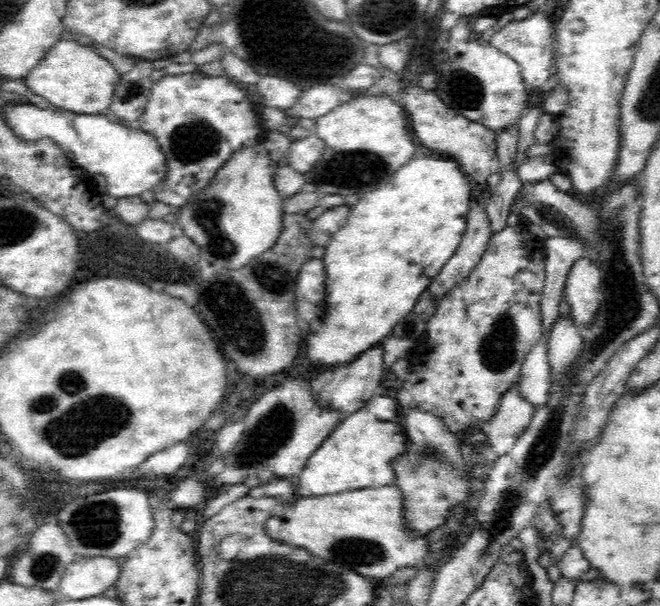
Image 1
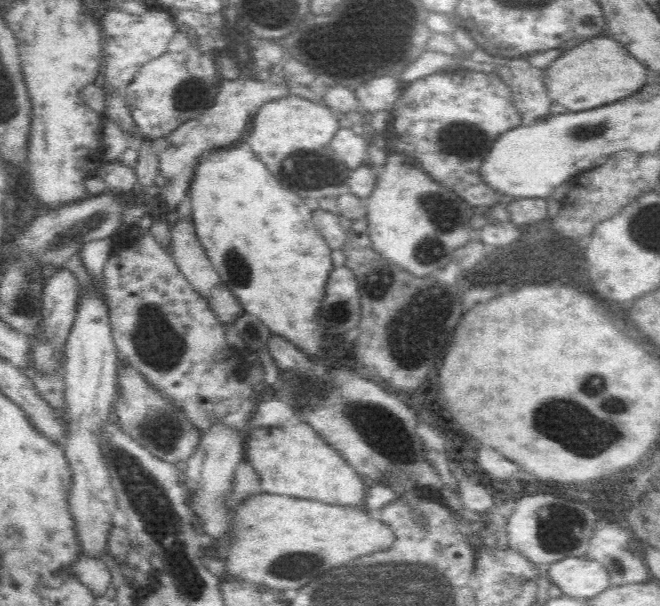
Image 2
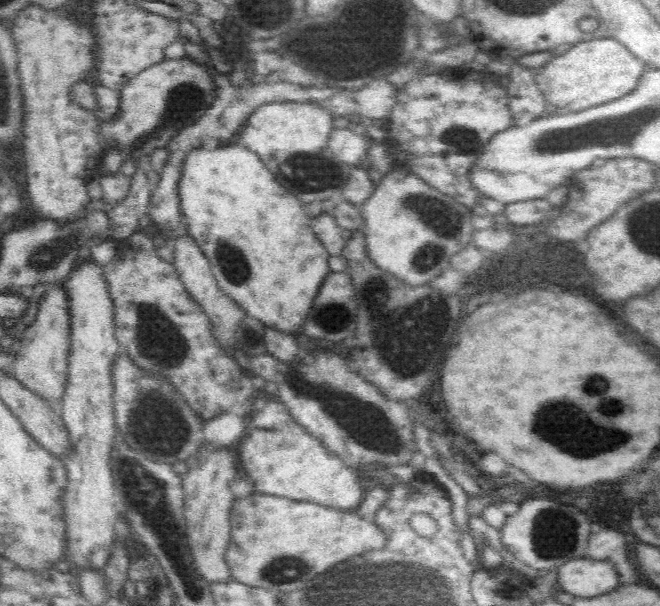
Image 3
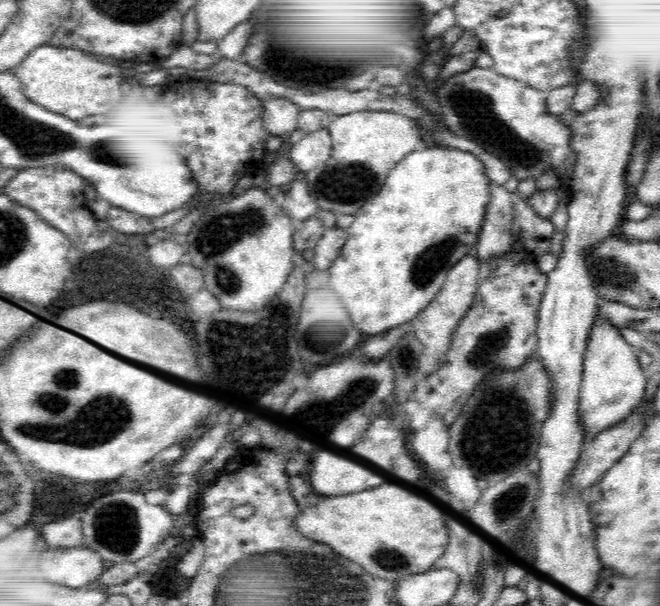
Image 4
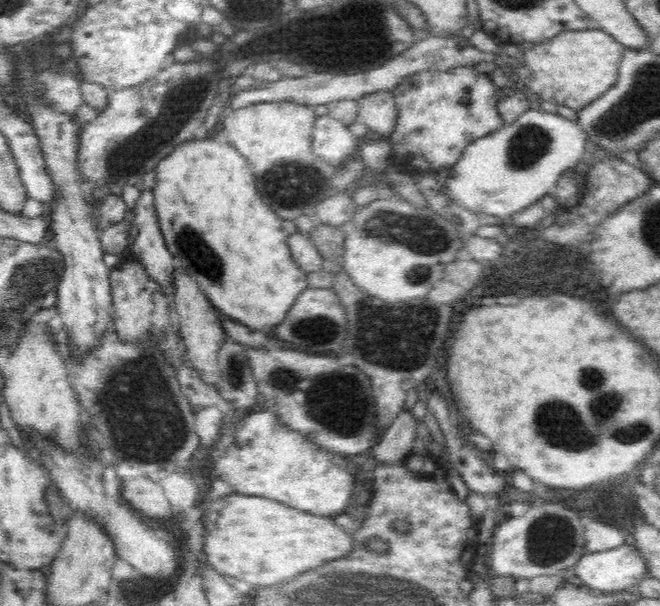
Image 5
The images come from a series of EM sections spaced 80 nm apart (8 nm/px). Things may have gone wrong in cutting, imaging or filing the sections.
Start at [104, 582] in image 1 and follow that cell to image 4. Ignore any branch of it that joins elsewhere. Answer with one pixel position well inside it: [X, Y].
[75, 567]

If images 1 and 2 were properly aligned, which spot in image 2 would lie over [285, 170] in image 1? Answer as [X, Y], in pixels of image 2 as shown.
[369, 167]

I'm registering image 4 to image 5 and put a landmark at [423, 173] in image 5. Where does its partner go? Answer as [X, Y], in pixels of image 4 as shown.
[227, 179]

